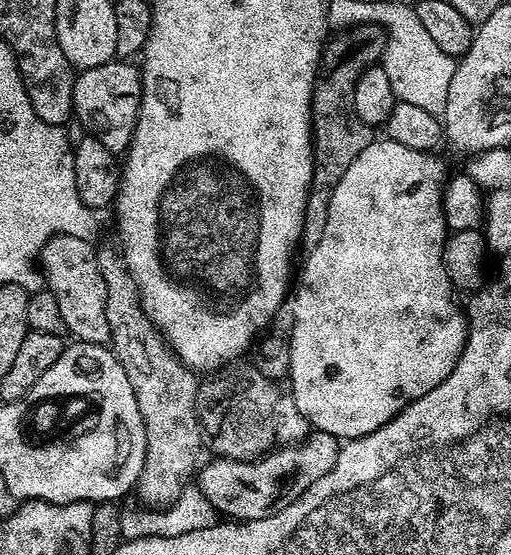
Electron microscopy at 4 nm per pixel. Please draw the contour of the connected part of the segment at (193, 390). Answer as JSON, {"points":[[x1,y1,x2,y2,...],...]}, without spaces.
{"points":[[110,247,101,248,98,251,98,264,100,273,106,282,106,316,110,326,112,350,120,361,120,365,124,367,124,373,128,373,128,381,136,393,136,405,140,409,140,417,144,421,146,456,144,457,144,469,136,484,136,495,143,499,141,502,147,508,166,508,174,503,187,487,191,486,196,475,196,468,199,466,198,454,202,451,202,427,198,424,198,411,200,415,199,376,174,354,170,344,163,339,161,331,144,313,138,290,122,261,121,254,115,248,114,251]]}

